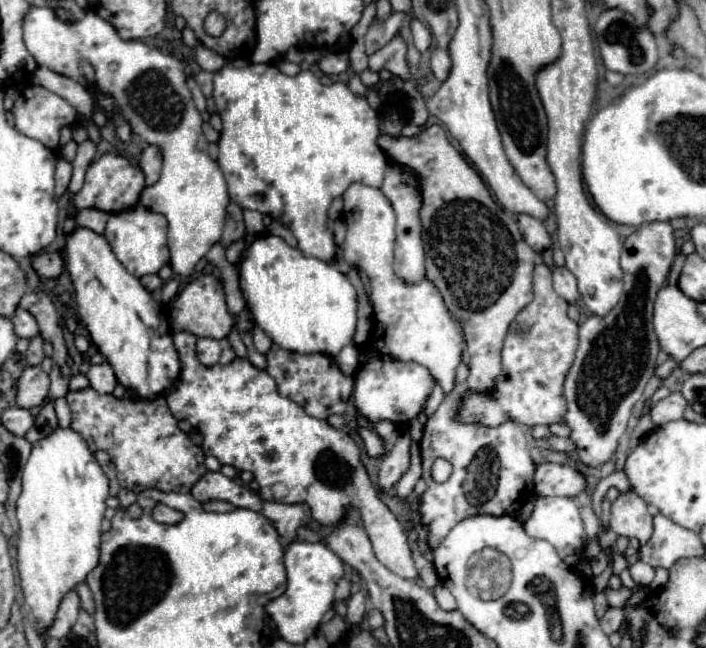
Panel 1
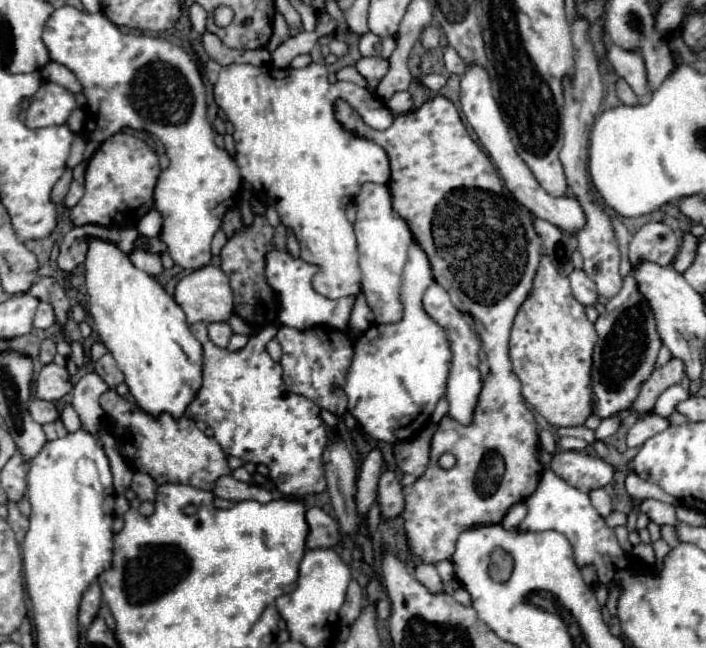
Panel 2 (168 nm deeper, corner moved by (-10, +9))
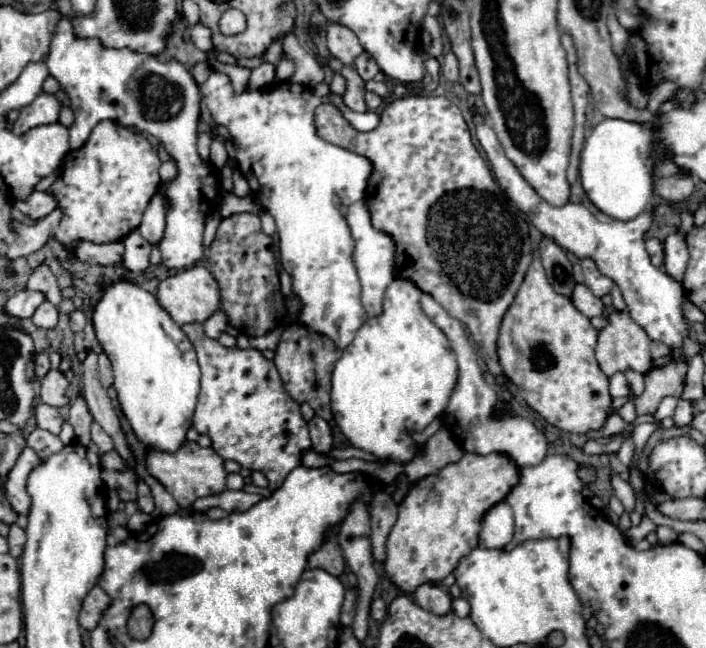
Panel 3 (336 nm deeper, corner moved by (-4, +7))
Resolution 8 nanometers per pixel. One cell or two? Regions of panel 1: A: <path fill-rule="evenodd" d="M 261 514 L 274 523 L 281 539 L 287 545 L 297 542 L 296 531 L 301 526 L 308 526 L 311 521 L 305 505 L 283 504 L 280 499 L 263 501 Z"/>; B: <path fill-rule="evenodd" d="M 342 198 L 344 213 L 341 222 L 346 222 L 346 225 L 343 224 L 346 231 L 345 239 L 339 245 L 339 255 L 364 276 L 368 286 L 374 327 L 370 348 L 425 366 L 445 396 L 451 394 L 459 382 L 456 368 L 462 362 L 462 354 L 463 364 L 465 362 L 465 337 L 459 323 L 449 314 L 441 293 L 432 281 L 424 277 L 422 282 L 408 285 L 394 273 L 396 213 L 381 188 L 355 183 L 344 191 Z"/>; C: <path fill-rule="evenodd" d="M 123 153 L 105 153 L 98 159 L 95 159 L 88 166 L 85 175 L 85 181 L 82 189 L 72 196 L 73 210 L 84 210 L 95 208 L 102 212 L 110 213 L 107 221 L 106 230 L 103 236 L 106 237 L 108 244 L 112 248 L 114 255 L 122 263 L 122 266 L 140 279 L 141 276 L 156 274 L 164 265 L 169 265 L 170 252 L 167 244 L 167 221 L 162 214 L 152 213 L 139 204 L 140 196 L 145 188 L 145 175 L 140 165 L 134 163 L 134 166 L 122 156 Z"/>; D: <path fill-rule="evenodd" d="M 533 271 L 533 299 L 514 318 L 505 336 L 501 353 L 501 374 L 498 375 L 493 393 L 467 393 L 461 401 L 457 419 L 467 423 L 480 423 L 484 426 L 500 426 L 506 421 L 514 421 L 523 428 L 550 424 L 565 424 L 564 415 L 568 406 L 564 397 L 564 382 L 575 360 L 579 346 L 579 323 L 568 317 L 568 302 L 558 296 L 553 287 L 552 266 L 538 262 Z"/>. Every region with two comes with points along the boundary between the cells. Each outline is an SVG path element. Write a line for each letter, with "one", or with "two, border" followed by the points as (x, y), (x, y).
A: one
B: one
C: two, border (138, 204), (129, 209), (110, 214)
D: one

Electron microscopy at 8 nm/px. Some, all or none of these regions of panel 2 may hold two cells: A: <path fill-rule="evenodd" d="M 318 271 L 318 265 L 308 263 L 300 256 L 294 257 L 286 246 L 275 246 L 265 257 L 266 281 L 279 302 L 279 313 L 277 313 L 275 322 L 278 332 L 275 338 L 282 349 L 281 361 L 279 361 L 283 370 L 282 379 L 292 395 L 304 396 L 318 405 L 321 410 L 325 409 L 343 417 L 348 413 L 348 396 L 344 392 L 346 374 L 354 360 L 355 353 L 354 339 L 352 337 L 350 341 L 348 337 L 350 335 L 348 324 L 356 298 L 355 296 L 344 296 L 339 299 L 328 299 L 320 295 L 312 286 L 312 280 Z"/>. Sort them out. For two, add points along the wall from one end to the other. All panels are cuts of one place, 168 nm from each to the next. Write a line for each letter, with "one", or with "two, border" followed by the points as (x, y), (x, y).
A: two, border (278, 327), (286, 325), (293, 328), (307, 329), (314, 325), (324, 324), (347, 332)

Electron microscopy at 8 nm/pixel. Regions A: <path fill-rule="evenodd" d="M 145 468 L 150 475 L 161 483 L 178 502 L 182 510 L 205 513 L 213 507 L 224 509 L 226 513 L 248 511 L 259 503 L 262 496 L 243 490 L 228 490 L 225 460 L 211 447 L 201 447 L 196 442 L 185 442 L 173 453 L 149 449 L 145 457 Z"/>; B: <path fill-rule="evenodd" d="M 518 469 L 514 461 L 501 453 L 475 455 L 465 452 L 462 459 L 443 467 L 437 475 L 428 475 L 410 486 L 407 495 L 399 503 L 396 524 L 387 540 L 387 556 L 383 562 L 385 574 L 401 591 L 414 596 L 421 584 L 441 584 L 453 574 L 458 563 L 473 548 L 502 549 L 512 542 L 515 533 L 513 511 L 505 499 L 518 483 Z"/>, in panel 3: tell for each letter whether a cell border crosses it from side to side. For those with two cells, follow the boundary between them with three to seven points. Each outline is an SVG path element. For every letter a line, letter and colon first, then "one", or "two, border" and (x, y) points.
A: two, border (226, 487), (215, 494), (201, 496), (190, 509)
B: two, border (504, 500), (497, 502), (483, 515), (477, 535), (477, 546)

